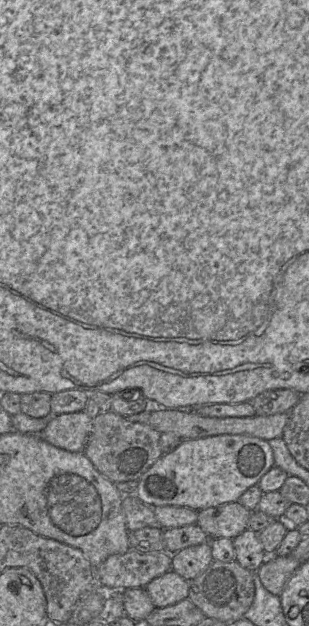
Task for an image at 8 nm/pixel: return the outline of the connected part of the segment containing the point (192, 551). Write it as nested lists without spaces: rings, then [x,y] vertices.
[[[205,542],[172,554],[171,570],[190,582],[201,575],[212,561],[211,544]]]

